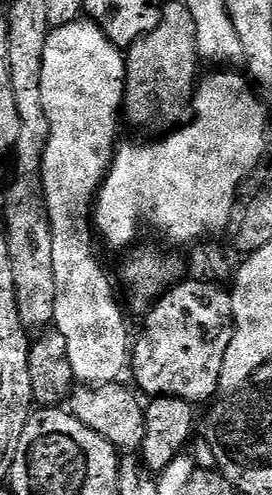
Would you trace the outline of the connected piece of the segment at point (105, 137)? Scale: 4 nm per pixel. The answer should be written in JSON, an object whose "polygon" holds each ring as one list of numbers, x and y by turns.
{"polygon":[[79,21,69,23,63,27,55,27,51,30,48,41,44,45,44,66,40,68,40,101,42,111,48,117,50,132,48,133,48,145,44,149,42,158,42,194,44,196,44,206,46,212,50,214,50,228,54,234,54,244,52,245,52,273,56,273,56,305,54,306,53,326,64,337,64,342,68,344,68,365,72,365,72,373,79,384,92,387,103,387,106,383,117,383,123,377,122,370,127,370,132,359,132,335,126,332,126,319,122,316,122,311,118,308,118,303,114,300,114,291,110,288,110,279,106,276,106,271,94,260,94,247,90,244,90,231,92,235,92,221,90,212,92,204,98,194,98,188,102,186,102,180,106,178,110,164,114,162,114,153,118,139,118,119,120,123,120,112,124,107,126,97,126,57,125,54,102,30,89,21]]}

